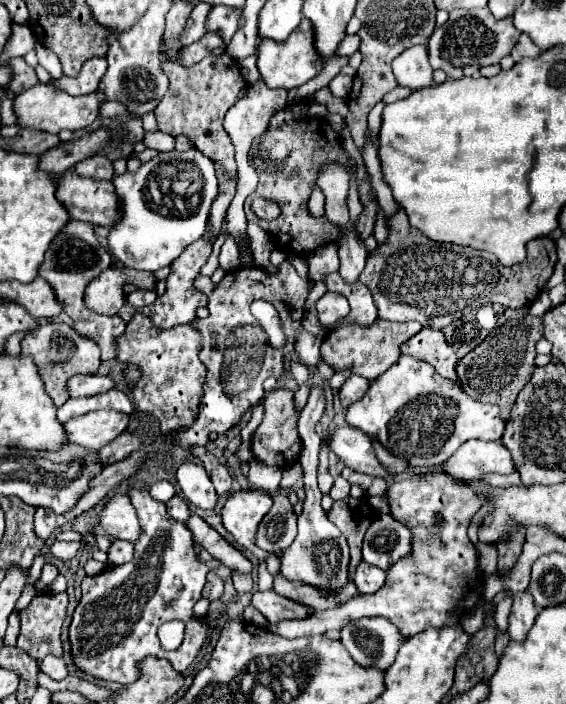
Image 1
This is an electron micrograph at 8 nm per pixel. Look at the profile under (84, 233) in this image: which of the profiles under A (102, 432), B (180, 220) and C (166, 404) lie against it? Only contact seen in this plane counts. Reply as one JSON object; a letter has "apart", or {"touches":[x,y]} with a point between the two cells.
{"A":"apart","B":{"touches":[110,253]},"C":{"touches":[117,348]}}

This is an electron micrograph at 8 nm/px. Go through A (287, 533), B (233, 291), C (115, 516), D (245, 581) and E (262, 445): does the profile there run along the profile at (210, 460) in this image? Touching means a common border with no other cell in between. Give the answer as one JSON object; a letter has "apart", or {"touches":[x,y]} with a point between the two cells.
{"A":"apart","B":{"touches":[193,444]},"C":"apart","D":"apart","E":"apart"}

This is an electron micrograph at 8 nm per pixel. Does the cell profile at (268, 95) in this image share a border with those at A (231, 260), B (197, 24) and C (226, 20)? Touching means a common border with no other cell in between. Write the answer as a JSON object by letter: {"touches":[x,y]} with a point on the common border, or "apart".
{"A":{"touches":[236,245]},"B":"apart","C":"apart"}

